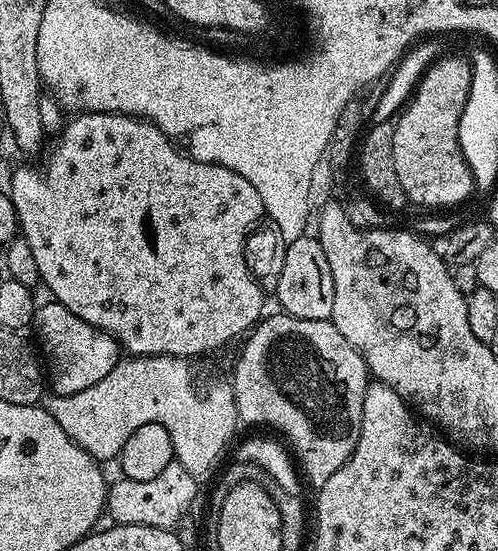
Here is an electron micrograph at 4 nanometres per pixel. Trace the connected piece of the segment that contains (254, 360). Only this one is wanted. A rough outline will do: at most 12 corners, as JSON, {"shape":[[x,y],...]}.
{"shape":[[331,320],[249,332],[230,384],[319,487],[350,459],[370,384]]}

